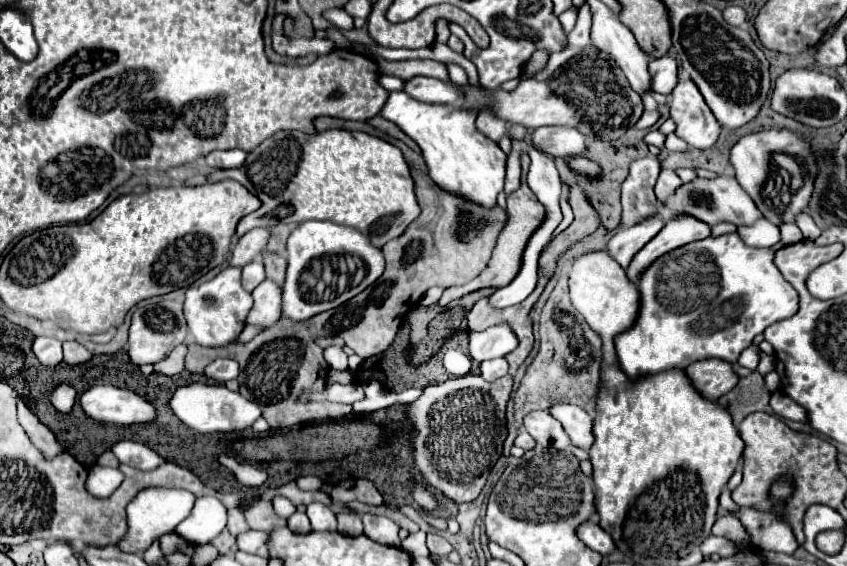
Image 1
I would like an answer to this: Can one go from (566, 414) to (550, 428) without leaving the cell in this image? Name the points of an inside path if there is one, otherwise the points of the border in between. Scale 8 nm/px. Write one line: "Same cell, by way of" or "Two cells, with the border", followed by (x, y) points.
Two cells, with the border (549, 410), (549, 412), (553, 414), (553, 416), (558, 421), (560, 421), (562, 427), (566, 430), (568, 437), (570, 437), (571, 447)

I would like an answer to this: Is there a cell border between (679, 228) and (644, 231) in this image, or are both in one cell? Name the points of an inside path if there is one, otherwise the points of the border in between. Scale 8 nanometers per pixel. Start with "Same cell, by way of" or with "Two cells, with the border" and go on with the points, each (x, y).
Two cells, with the border (626, 270), (630, 266), (632, 259), (636, 256), (636, 253), (641, 251), (644, 245), (649, 243), (662, 230), (662, 227), (665, 225), (665, 219)

